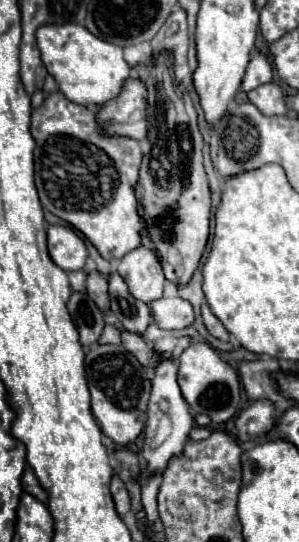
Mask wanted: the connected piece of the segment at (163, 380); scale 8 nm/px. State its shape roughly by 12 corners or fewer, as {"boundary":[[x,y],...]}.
{"boundary":[[176,361],[154,371],[144,475],[182,455],[194,417]]}

